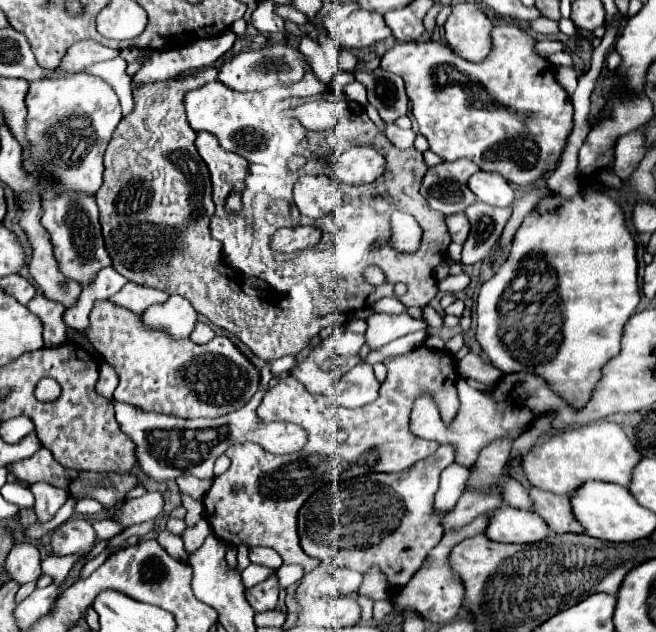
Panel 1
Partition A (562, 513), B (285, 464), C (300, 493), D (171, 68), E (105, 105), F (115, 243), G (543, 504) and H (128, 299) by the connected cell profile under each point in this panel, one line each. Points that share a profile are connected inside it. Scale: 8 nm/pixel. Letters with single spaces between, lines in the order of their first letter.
A G
B C
D
E
F
H

